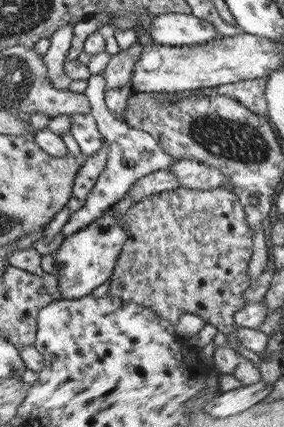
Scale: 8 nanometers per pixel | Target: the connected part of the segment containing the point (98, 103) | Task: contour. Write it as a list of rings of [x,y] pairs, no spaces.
[[[101,74],[90,75],[86,79],[83,94],[88,99],[91,107],[90,115],[95,119],[100,137],[108,145],[108,156],[106,157],[105,167],[98,175],[83,205],[69,216],[65,225],[60,229],[60,234],[64,237],[85,227],[107,209],[110,209],[114,203],[126,195],[127,190],[139,177],[143,177],[143,175],[158,169],[166,169],[174,161],[173,158],[170,158],[158,146],[158,143],[148,133],[139,129],[133,129],[124,121],[117,120],[108,114],[104,102],[105,90],[106,83]]]

